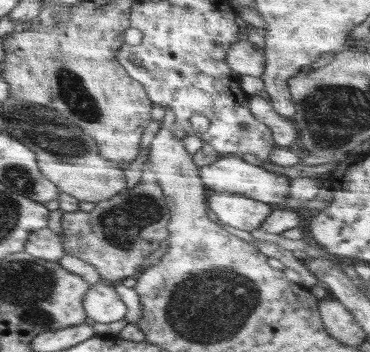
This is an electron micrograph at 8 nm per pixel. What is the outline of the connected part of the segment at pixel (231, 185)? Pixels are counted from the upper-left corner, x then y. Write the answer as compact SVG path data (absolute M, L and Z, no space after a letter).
M235 154L219 156L217 161L199 167L198 175L209 193L239 194L271 206L284 205L285 198L289 196L289 185L291 185L291 179L287 176L253 165L248 158Z

